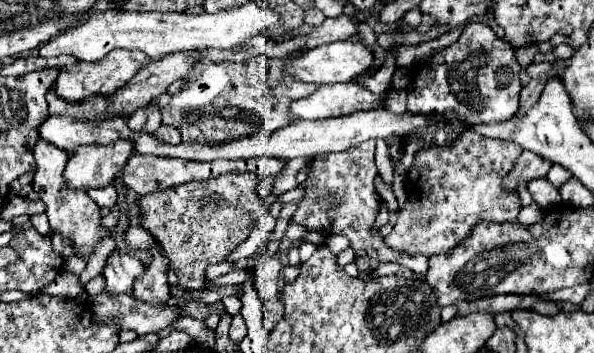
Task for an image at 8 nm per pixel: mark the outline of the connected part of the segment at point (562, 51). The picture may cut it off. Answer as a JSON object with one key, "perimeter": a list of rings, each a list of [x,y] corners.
{"perimeter":[[[560,44],[559,46],[553,48],[552,51],[546,54],[538,52],[535,55],[534,62],[535,63],[540,63],[543,61],[555,62],[559,60],[567,61],[573,56],[574,52],[575,50],[571,48],[569,45]]]}

